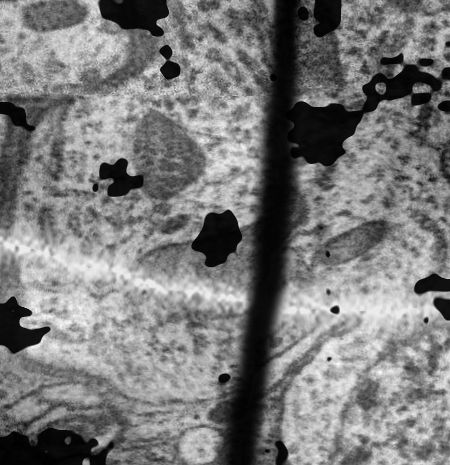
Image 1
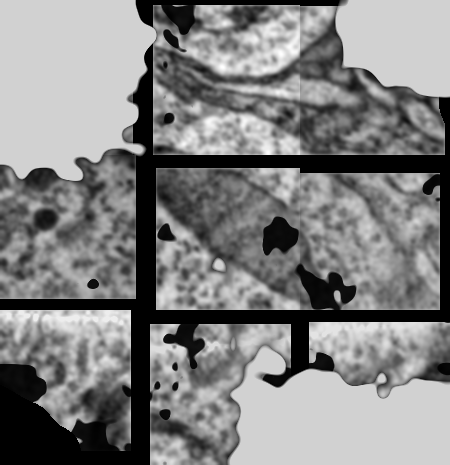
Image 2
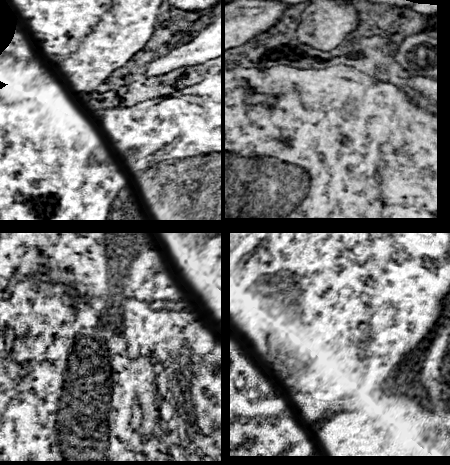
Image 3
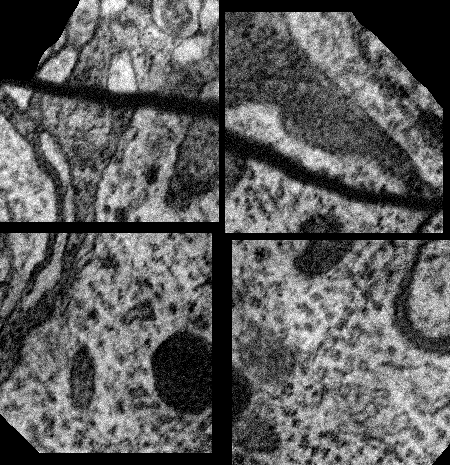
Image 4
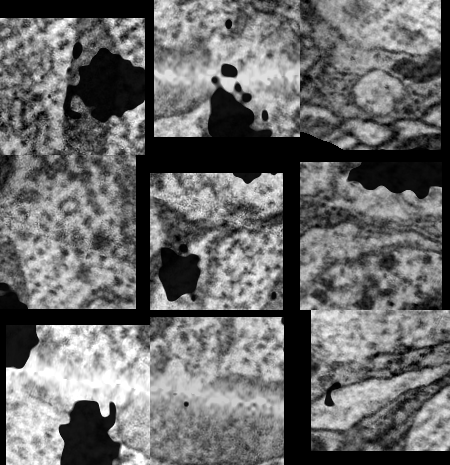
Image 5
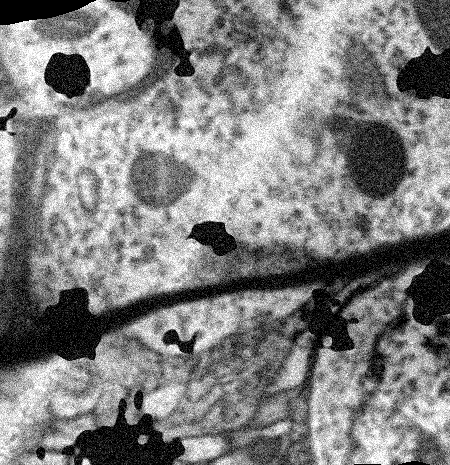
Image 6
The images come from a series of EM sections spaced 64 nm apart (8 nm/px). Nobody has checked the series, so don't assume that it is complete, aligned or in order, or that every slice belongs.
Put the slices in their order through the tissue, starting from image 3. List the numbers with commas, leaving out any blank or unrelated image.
3, 5, 1, 2, 6, 4

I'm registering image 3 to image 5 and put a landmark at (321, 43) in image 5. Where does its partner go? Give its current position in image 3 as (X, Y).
(381, 71)

